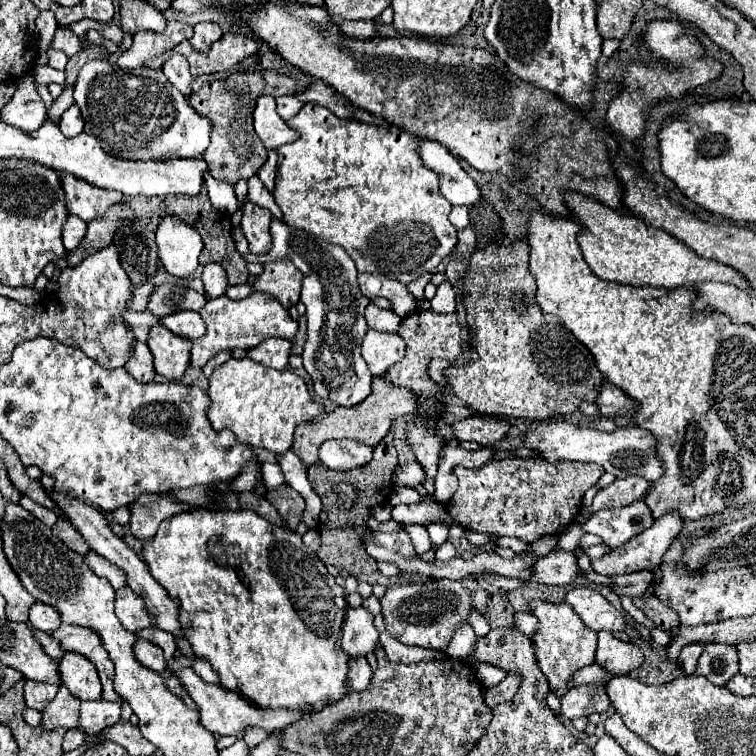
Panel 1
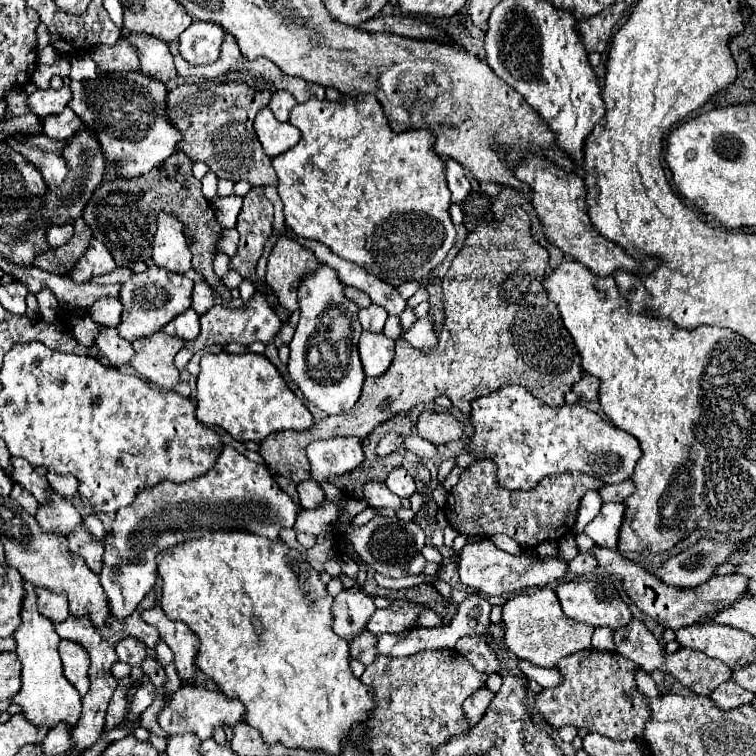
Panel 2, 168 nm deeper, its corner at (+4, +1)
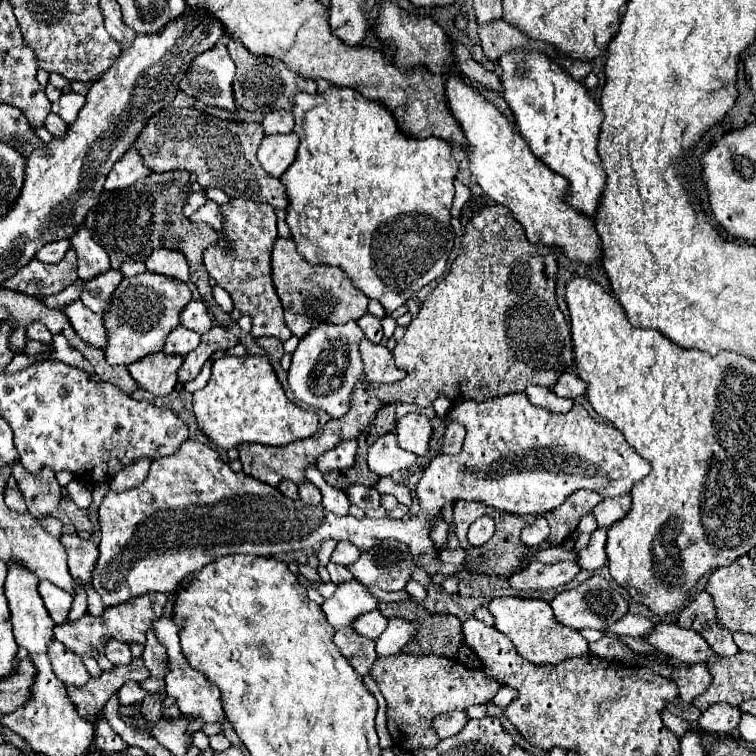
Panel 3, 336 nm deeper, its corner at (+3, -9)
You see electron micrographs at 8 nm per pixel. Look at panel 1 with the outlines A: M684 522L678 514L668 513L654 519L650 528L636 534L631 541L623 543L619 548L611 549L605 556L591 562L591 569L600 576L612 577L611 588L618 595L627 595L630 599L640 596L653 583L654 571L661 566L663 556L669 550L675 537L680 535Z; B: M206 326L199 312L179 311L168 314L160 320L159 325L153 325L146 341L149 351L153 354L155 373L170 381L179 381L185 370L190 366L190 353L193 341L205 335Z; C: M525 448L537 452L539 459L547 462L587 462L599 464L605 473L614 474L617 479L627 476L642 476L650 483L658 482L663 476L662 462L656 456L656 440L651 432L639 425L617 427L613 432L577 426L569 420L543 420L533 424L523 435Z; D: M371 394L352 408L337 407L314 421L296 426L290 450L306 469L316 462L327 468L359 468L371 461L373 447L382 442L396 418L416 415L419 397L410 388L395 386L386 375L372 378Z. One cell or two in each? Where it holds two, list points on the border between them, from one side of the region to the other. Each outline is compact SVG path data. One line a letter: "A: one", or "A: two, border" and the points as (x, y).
A: two, border (652, 572), (644, 569), (612, 577)
B: two, border (159, 323), (162, 323), (177, 335), (187, 337), (192, 341)
C: one
D: two, border (372, 447), (353, 438), (326, 439), (317, 449), (317, 461)

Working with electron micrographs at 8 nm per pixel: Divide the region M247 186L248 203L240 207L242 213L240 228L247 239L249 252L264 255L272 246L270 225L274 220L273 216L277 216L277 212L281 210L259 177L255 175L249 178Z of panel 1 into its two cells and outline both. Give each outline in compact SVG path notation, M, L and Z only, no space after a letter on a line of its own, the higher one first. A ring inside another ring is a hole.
M255 175L249 178L249 180L247 180L247 186L249 187L246 192L248 201L254 202L254 204L258 204L258 206L267 208L267 210L271 211L272 216L277 216L277 212L281 212L281 210L279 210L279 206L275 203L272 193L265 188L263 182L259 180L259 177Z
M251 201L240 207L240 211L240 228L247 239L249 252L254 255L267 254L272 246L270 225L274 218L271 211Z

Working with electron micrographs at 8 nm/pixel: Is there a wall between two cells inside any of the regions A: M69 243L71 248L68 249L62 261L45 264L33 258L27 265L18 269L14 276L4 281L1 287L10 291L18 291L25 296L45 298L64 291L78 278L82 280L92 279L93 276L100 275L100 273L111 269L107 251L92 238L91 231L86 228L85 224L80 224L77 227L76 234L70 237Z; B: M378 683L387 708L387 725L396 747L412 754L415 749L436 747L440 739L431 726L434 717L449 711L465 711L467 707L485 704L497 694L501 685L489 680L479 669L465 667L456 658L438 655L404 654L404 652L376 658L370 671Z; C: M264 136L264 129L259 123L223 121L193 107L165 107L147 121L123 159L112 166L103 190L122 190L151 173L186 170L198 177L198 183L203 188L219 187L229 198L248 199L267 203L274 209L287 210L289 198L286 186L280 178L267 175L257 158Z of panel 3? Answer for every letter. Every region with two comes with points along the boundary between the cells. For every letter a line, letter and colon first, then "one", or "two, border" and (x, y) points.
A: two, border (71, 247), (76, 257), (76, 274), (78, 277)
B: one
C: two, border (134, 143), (140, 161), (151, 172)

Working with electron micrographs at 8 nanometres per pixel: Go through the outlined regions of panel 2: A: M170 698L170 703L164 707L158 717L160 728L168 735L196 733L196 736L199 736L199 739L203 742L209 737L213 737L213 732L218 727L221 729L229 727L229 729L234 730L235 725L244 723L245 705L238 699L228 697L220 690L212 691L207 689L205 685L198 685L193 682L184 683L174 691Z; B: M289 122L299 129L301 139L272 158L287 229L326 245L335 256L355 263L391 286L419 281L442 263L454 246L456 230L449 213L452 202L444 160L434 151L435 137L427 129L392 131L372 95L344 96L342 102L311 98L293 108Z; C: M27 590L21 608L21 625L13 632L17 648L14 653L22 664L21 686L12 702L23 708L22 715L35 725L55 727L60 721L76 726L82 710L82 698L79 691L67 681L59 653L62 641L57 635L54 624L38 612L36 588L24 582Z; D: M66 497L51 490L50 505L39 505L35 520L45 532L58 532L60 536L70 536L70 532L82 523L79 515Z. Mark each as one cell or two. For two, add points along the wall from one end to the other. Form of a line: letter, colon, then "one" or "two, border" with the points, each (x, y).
A: one
B: one
C: one
D: one

